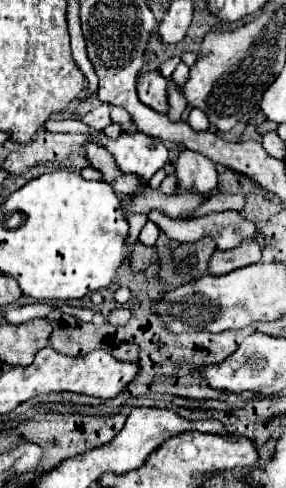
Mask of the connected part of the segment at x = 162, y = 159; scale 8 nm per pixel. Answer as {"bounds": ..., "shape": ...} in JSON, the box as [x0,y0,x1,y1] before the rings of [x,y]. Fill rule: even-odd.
{"bounds":[50,121,168,181],"shape":[[[54,121],[50,129],[68,131],[68,133],[84,133],[92,137],[96,143],[104,145],[116,157],[116,163],[124,173],[136,173],[144,181],[150,181],[152,175],[160,167],[164,167],[168,159],[168,149],[162,145],[162,141],[140,131],[120,133],[118,139],[110,139],[104,135],[104,131],[94,131],[82,121]]]}

